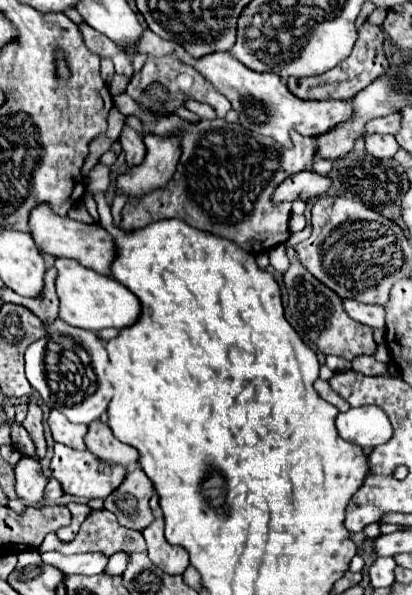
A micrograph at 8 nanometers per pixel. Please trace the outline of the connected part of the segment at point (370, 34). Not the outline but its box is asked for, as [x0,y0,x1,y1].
[287,23,389,101]

